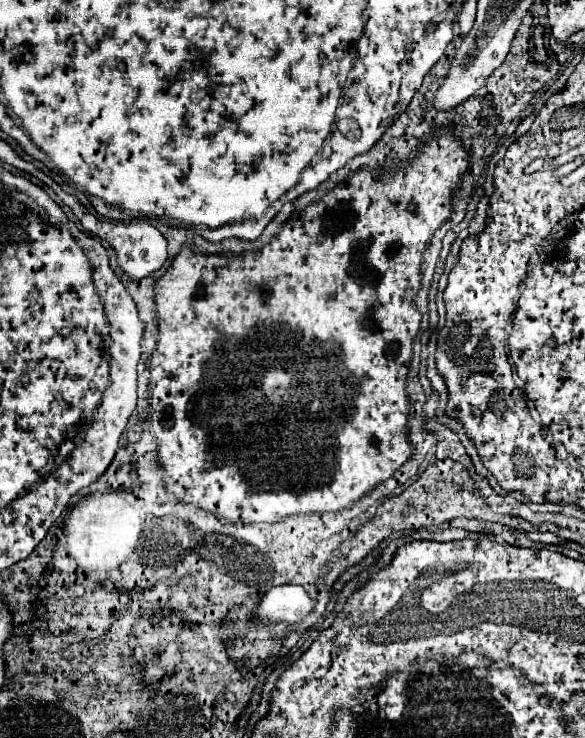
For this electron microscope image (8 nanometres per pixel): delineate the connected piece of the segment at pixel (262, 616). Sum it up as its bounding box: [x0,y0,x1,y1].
[253,586,315,626]

